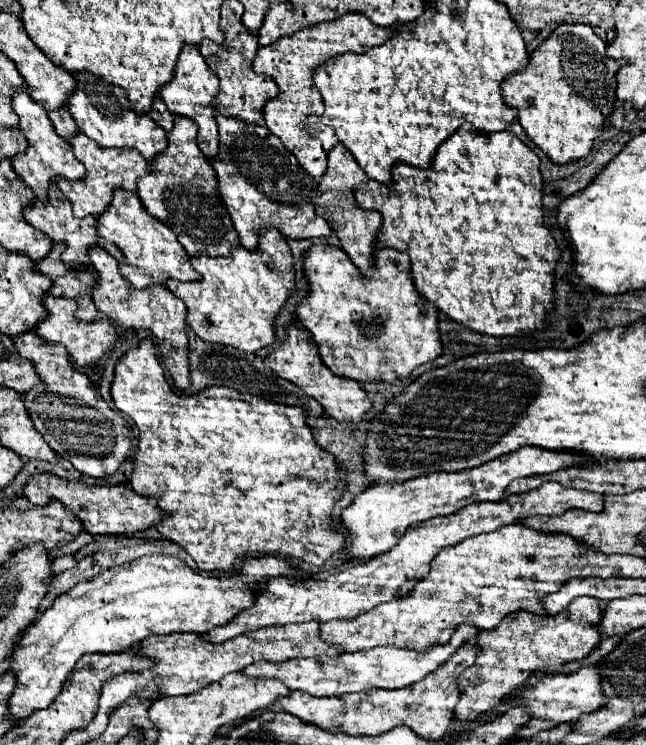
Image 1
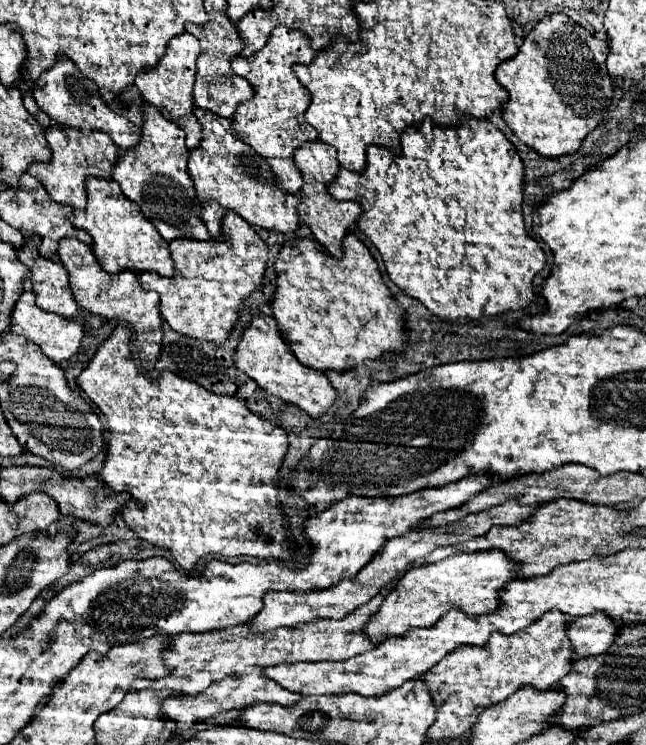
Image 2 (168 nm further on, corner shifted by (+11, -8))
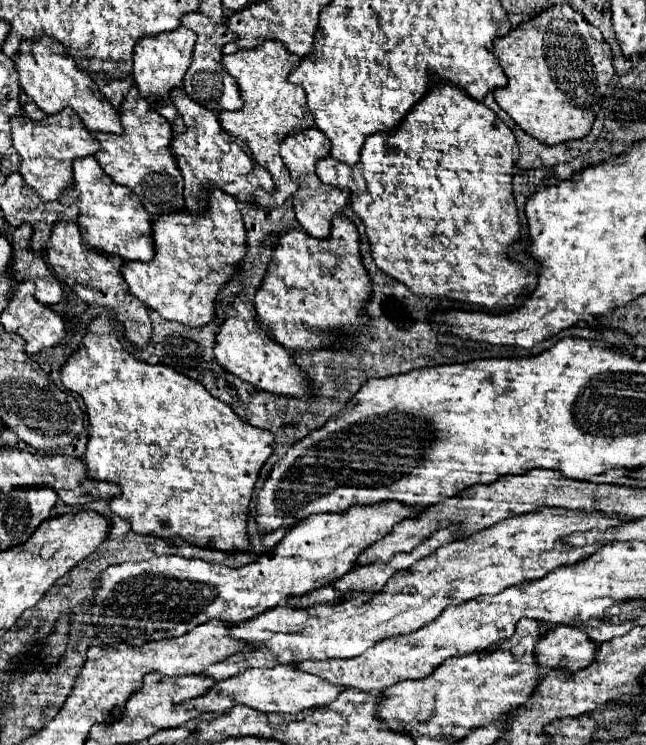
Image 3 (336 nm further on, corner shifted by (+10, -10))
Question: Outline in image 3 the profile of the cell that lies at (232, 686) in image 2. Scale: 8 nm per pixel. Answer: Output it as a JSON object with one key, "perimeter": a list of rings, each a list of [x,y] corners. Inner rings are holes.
{"perimeter":[[[275,665],[268,669],[247,669],[221,683],[215,683],[205,695],[201,695],[197,699],[187,699],[185,703],[181,703],[181,707],[197,709],[197,711],[211,711],[211,713],[225,713],[227,709],[241,704],[249,705],[261,712],[291,713],[293,715],[303,709],[309,709],[309,707],[323,707],[323,705],[333,703],[333,699],[337,699],[337,695],[343,689],[345,687],[331,685],[317,675],[303,673],[303,671],[295,669],[295,665]]]}

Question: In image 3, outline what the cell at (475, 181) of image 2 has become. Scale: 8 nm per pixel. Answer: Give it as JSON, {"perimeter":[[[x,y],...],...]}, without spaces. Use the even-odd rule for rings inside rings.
{"perimeter":[[[439,83],[409,111],[409,115],[401,121],[401,125],[395,133],[369,135],[357,165],[353,165],[353,167],[349,167],[345,163],[341,165],[337,159],[325,157],[325,159],[321,159],[321,163],[317,163],[317,175],[323,183],[329,183],[329,185],[335,185],[341,189],[349,189],[351,207],[361,217],[361,221],[367,229],[373,259],[383,273],[397,279],[399,283],[405,283],[405,287],[409,287],[409,291],[413,291],[417,295],[449,297],[455,301],[463,301],[469,305],[479,305],[479,307],[487,307],[489,311],[495,311],[495,309],[515,305],[515,301],[527,289],[529,271],[515,259],[509,259],[509,253],[507,253],[509,247],[521,239],[521,223],[519,223],[515,197],[513,197],[513,169],[515,169],[517,159],[519,159],[519,149],[517,149],[515,135],[491,109],[487,109],[483,103],[467,97],[461,89],[457,89],[449,83]]]}

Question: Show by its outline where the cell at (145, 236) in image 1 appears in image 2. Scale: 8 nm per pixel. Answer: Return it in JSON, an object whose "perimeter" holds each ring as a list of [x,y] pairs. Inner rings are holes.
{"perimeter":[[[88,177],[86,193],[88,203],[84,211],[76,211],[76,227],[90,233],[94,255],[106,273],[114,275],[124,269],[132,269],[134,273],[156,271],[162,277],[172,277],[174,263],[170,259],[168,243],[160,237],[156,227],[144,217],[140,207],[122,193],[116,181]]]}

